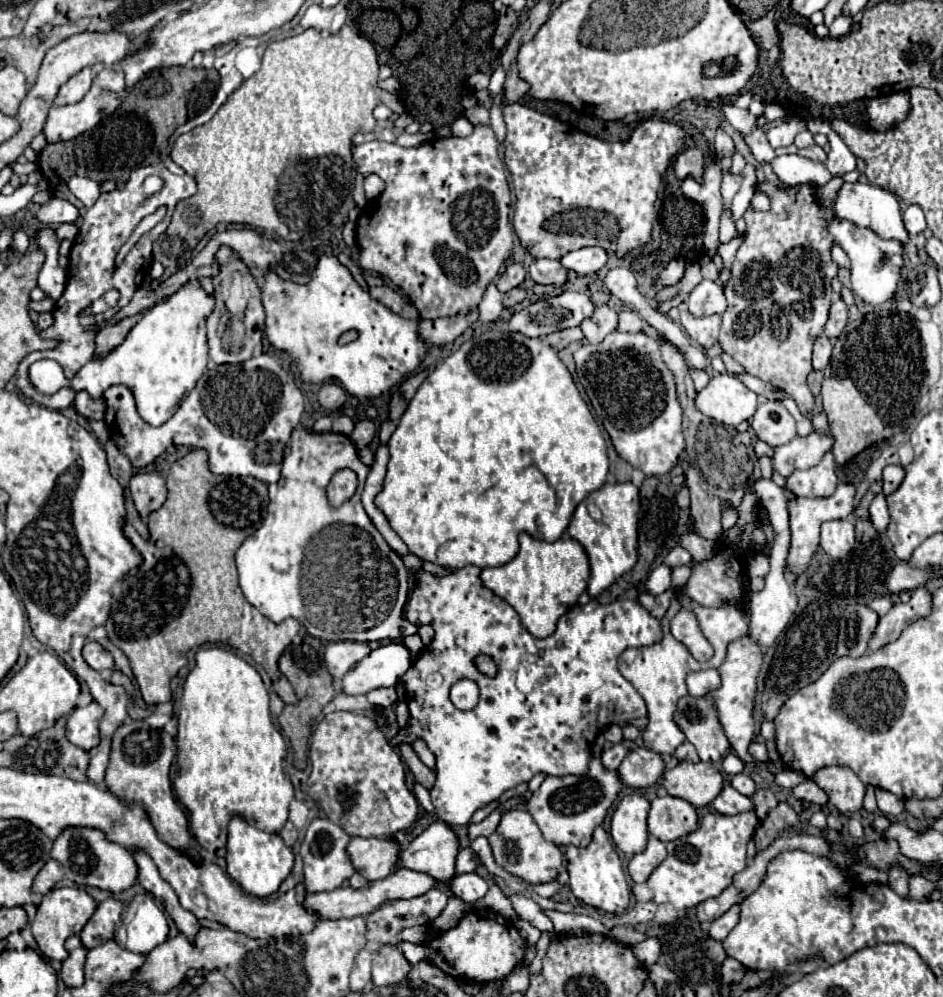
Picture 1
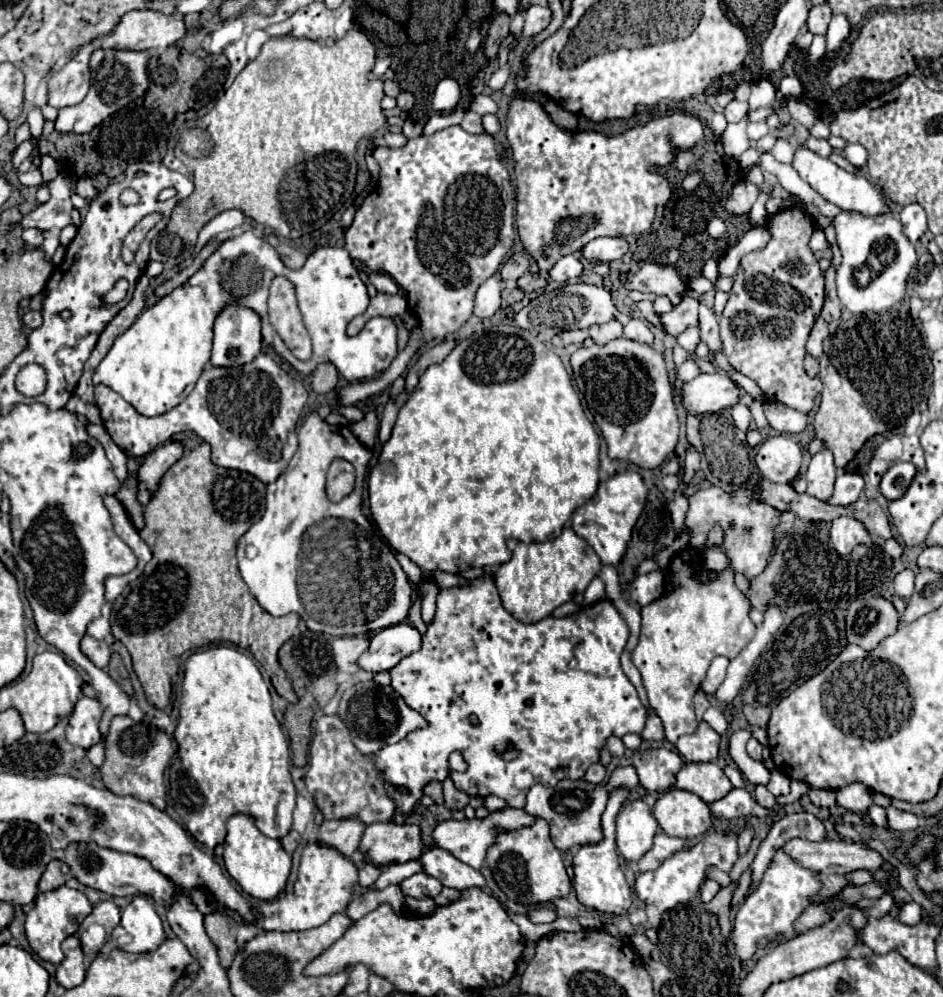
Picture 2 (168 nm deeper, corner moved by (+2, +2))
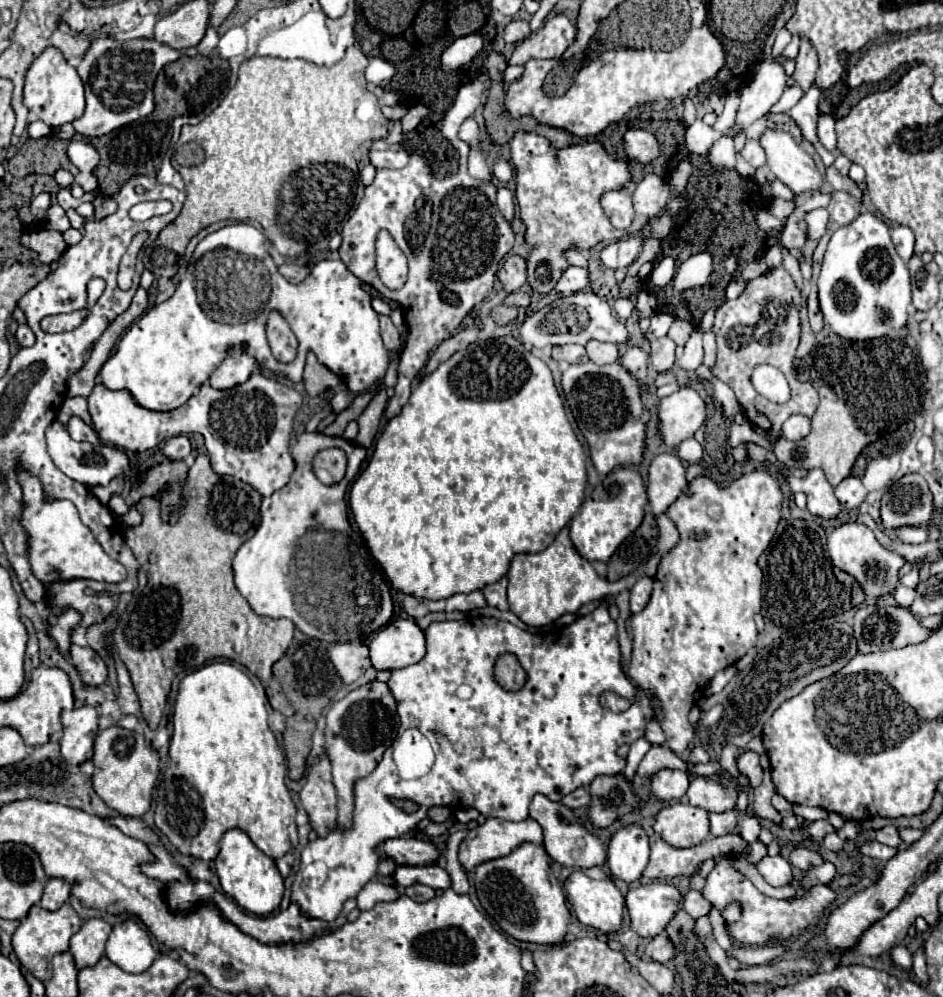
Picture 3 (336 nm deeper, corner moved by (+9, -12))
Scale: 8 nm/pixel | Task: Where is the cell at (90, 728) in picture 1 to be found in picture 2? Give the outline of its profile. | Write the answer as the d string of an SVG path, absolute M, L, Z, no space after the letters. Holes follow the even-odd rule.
M87 696L79 698L69 718L67 740L85 750L97 744L101 740L101 732L99 732L101 714L103 714L103 708L95 698L87 698Z

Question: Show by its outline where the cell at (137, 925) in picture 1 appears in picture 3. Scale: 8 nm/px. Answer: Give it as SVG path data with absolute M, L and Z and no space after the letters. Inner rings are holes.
M128 918L114 926L106 942L106 956L124 972L140 974L152 966L158 952L152 946L148 930L138 920Z

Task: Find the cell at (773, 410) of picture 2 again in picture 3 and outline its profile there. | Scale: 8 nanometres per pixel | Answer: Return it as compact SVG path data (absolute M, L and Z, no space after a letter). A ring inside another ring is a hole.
M792 414L782 426L782 438L802 440L810 432L810 418L802 414Z

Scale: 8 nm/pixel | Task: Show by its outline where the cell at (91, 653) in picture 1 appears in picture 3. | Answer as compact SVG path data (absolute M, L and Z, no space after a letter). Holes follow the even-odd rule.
M72 644L70 646L70 658L72 658L72 664L78 670L78 676L80 676L82 684L100 686L108 680L106 664L92 648L88 648L88 646L82 648L82 646Z

